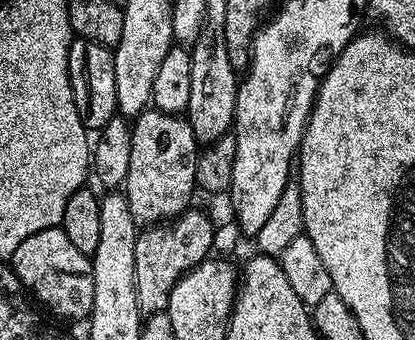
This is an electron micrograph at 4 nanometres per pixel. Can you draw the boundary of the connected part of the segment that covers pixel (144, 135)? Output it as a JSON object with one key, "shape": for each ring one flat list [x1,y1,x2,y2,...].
{"shape":[[148,110,134,117,131,133,133,134,133,144,125,151,125,157,127,157,127,161,125,161,127,170,125,195,133,218,140,225,150,226,180,216,192,203,191,195,196,195,197,192,195,164,199,161,201,145,195,140,193,127,182,115]]}

